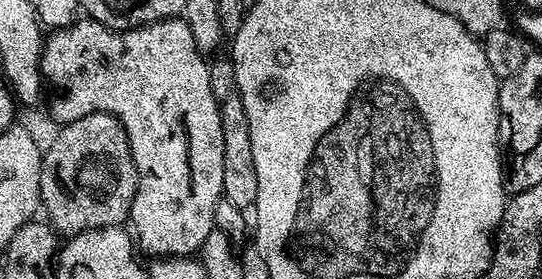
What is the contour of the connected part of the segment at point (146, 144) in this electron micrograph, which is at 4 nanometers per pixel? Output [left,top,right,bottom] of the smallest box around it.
[41,17,223,258]

